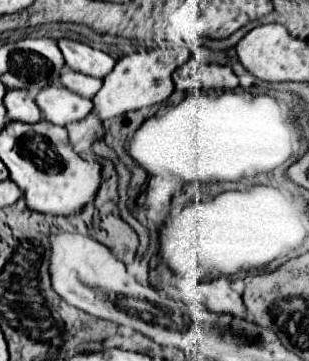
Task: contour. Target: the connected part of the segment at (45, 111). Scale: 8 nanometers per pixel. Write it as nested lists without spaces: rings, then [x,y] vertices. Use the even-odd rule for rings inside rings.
[[[61,84],[49,86],[37,94],[37,106],[41,116],[57,126],[65,126],[69,122],[85,118],[93,110],[93,102],[67,90]]]

